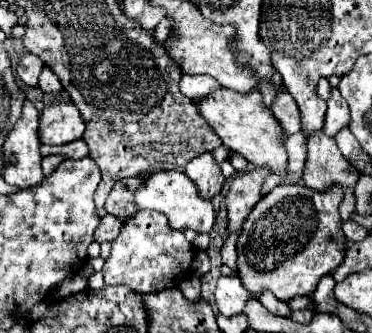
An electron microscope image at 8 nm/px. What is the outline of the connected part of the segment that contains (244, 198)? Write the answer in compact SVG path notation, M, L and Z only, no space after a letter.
M253 169L247 173L237 173L233 177L227 199L225 199L227 213L229 213L229 231L227 233L241 229L251 207L255 207L257 201L261 199L261 185L267 175L269 175L269 171L265 171L265 169Z

